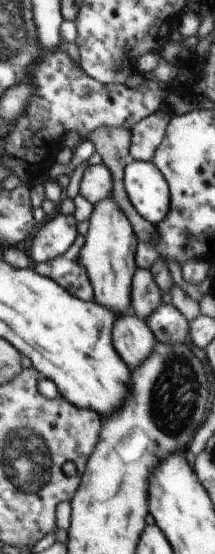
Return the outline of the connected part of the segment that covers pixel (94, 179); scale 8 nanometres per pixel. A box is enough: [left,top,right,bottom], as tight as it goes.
[80,163,114,205]

